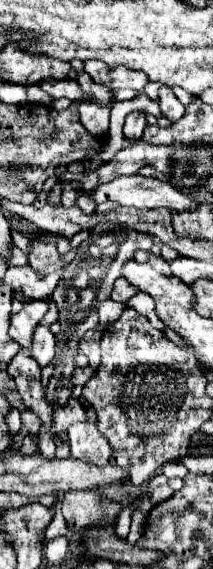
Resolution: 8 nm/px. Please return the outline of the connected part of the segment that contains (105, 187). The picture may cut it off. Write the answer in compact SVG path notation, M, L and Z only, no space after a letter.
M141 174L119 176L113 182L97 186L89 192L89 198L97 204L115 200L121 206L133 208L169 208L169 210L193 210L197 202L183 194L171 182L163 182L157 178L145 178Z

